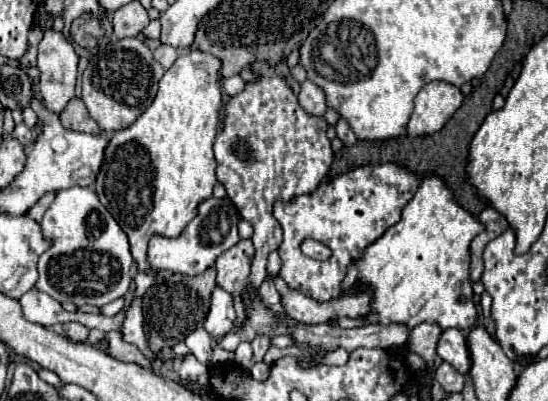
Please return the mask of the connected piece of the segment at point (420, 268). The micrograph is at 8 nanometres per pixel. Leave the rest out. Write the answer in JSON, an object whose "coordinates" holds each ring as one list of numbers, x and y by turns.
{"coordinates":[[429,176,421,182,413,200,405,206,401,222,391,226,381,238,369,244,363,250,361,258,349,266,349,272,341,282,341,290,349,292,365,286,367,292,373,294,373,300,369,304,371,310,365,314,365,320,371,324,401,324,407,328,415,328,421,322,435,322,443,330,467,330,477,320,477,310,471,300,473,288,469,282,469,244,483,230,485,226,479,220,457,206,451,190,443,184,443,180,437,176]]}

